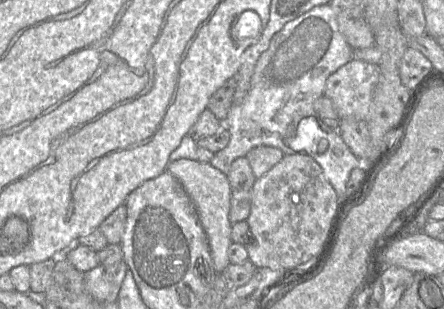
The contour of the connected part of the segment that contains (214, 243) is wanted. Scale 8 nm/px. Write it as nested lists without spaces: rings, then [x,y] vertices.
[[[179,159],[169,162],[166,171],[171,173],[181,183],[193,202],[199,221],[207,236],[215,270],[218,274],[222,274],[230,264],[228,249],[232,243],[232,223],[229,219],[232,189],[227,175],[213,167],[210,163],[190,159]]]

